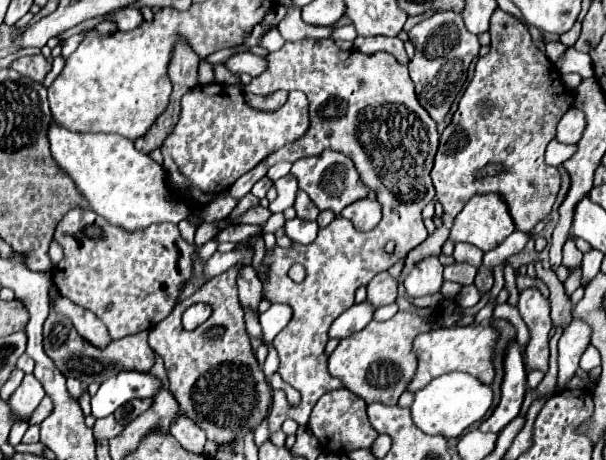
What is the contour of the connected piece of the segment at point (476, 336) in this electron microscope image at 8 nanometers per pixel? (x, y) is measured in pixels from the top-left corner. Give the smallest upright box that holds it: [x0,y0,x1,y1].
[408,326,496,392]

